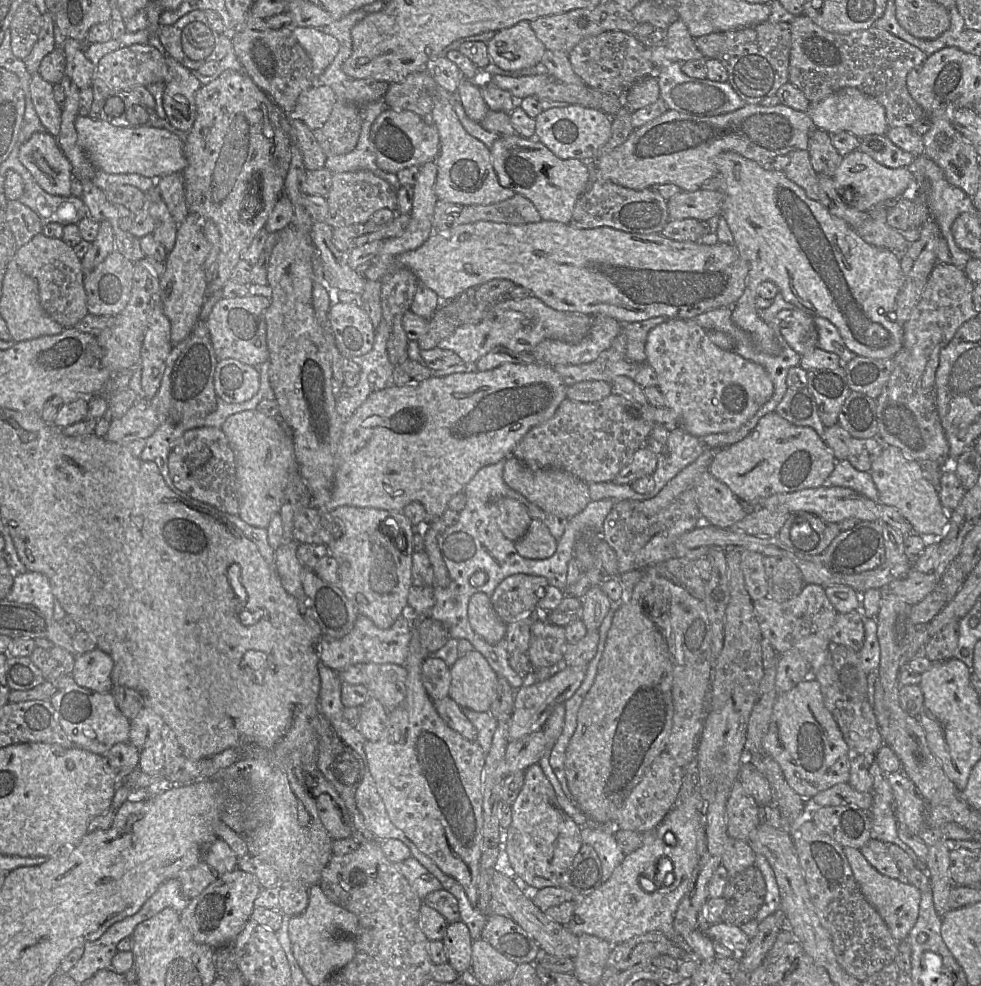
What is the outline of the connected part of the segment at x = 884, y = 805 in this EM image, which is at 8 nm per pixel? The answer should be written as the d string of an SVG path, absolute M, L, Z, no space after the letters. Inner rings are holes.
M877 761L872 763L869 771L873 777L873 804L869 810L873 819L871 839L899 846L913 859L915 867L926 872L926 861L920 861L912 849L904 844L898 836L898 822L893 812L892 789L883 776L883 771Z

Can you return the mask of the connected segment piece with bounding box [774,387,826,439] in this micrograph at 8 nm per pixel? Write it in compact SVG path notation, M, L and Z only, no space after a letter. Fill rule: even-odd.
M788 387L774 411L795 426L812 428L823 439L826 427L819 417L816 402L806 387Z

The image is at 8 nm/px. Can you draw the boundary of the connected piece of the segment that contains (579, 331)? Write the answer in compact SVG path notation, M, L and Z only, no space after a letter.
M534 296L525 299L507 297L495 302L482 321L459 326L451 335L440 341L437 347L455 352L463 363L475 363L497 346L503 346L515 352L531 352L535 346L546 339L579 343L588 335L592 324L591 315L554 310Z

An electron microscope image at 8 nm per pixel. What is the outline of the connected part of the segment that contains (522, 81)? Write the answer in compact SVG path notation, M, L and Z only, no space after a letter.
M479 70L471 81L481 88L494 84L500 89L509 91L517 100L521 100L526 97L537 96L544 87L556 80L549 74L504 76L491 75Z

